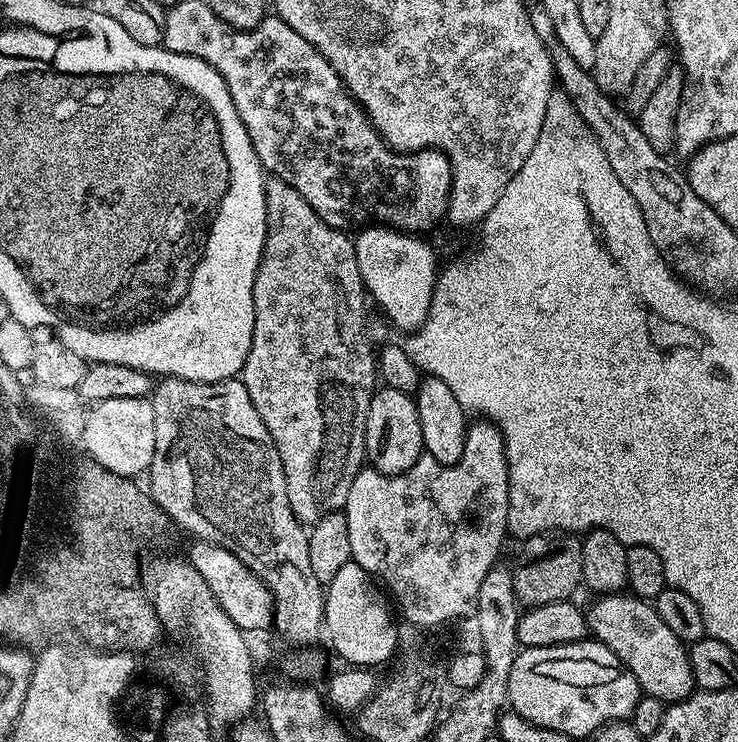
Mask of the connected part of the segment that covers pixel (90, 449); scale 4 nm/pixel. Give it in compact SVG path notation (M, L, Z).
M116 398L99 401L82 426L83 449L99 467L116 476L139 477L149 469L155 450L154 410L151 399Z

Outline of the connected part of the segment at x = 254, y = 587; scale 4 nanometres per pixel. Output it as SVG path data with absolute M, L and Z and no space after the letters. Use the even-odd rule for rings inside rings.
M192 542L186 554L187 563L202 574L206 586L210 586L214 598L222 606L222 610L231 617L234 622L246 633L255 634L259 628L271 629L274 624L274 605L272 603L272 591L260 581L260 575L250 570L239 559L231 547L225 547L221 543Z

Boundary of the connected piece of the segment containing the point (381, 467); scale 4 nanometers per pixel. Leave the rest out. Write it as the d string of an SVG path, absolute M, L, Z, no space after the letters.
M387 386L377 387L366 414L362 451L368 455L367 463L387 476L397 476L410 470L410 466L414 466L425 455L422 422L418 422L416 401L409 393Z

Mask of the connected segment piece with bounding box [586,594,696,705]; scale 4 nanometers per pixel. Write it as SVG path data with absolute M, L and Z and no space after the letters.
M600 594L595 597L596 600L592 605L587 605L586 615L588 617L588 631L591 633L595 639L599 640L600 643L605 644L615 656L620 659L622 663L626 665L630 671L634 674L634 678L638 678L640 683L641 693L645 696L653 696L659 700L664 701L665 705L674 704L677 700L684 700L687 696L692 695L694 689L696 688L696 679L692 673L692 663L688 657L689 649L686 647L683 640L678 638L678 634L672 633L670 626L666 626L666 622L662 622L662 618L658 618L655 607L649 601L642 600L638 596L633 596L631 594Z

